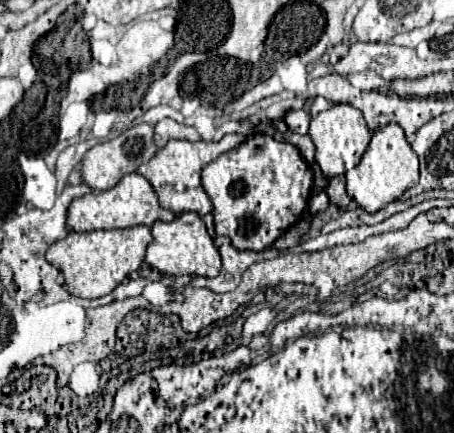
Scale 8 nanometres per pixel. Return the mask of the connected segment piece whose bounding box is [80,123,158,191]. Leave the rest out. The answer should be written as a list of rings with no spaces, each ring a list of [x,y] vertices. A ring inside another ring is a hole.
[[[140,123],[136,127],[130,127],[128,131],[124,131],[122,135],[118,135],[112,141],[100,143],[96,147],[92,147],[84,159],[82,159],[82,181],[90,187],[90,189],[98,189],[98,191],[106,191],[112,189],[124,175],[134,173],[142,163],[150,161],[152,155],[156,153],[156,143],[152,139],[154,135],[154,127],[148,123]]]

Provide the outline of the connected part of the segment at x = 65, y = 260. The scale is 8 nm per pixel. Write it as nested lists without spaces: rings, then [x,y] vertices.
[[[146,225],[112,231],[68,231],[64,239],[50,245],[50,249],[46,251],[46,259],[64,273],[66,287],[72,295],[84,299],[98,299],[116,289],[116,285],[120,285],[128,275],[140,271],[150,241],[152,233]]]

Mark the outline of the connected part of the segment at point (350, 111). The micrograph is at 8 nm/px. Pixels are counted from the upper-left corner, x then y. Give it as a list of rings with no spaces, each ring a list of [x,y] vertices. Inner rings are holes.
[[[336,103],[330,109],[322,111],[318,117],[314,117],[308,133],[316,145],[316,163],[320,165],[320,169],[326,177],[344,175],[348,169],[346,167],[348,157],[350,157],[350,169],[354,165],[358,165],[360,157],[364,155],[364,151],[368,149],[368,143],[372,139],[372,131],[368,129],[362,111],[358,111],[356,107],[352,107],[348,103]]]

